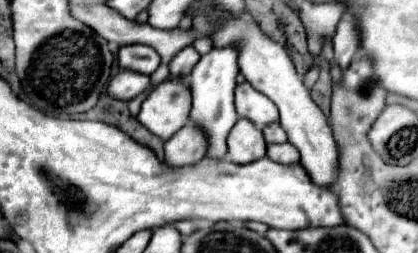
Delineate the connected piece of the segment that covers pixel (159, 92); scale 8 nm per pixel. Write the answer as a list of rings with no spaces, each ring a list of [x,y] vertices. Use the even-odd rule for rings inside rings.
[[[171,80],[159,84],[143,100],[137,120],[161,140],[169,140],[177,130],[181,130],[189,120],[191,94],[183,90],[181,80]]]

